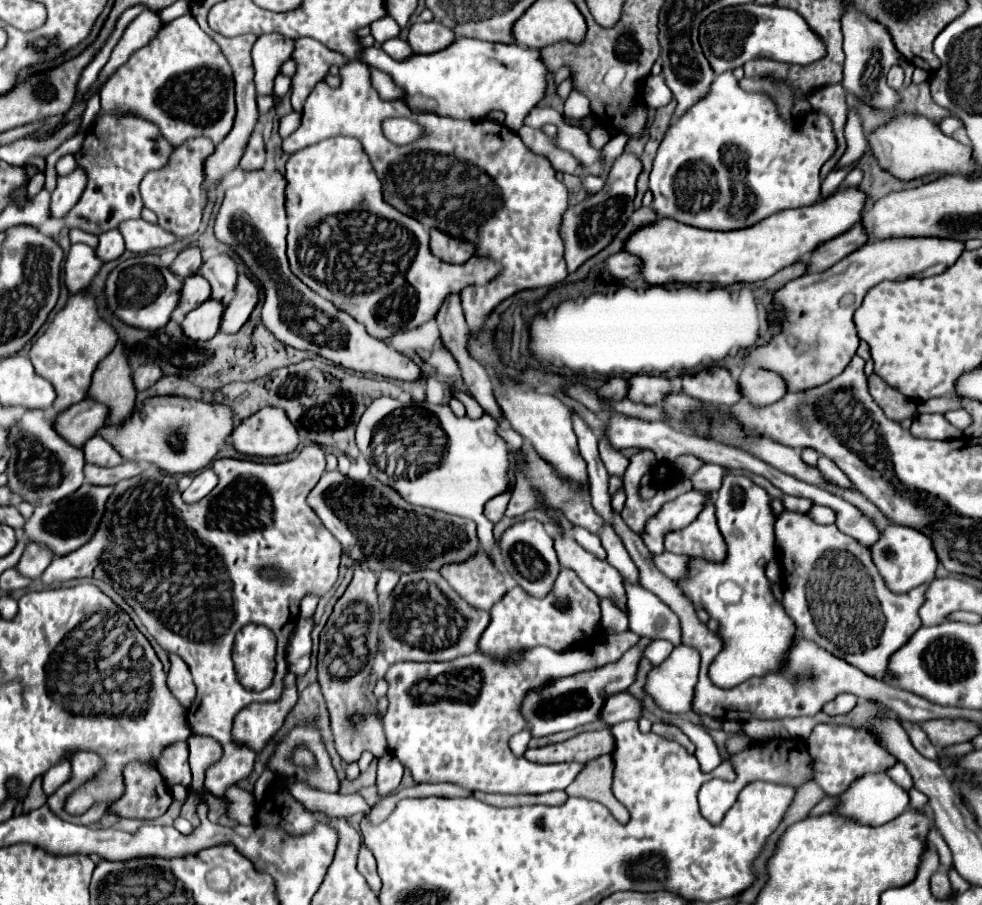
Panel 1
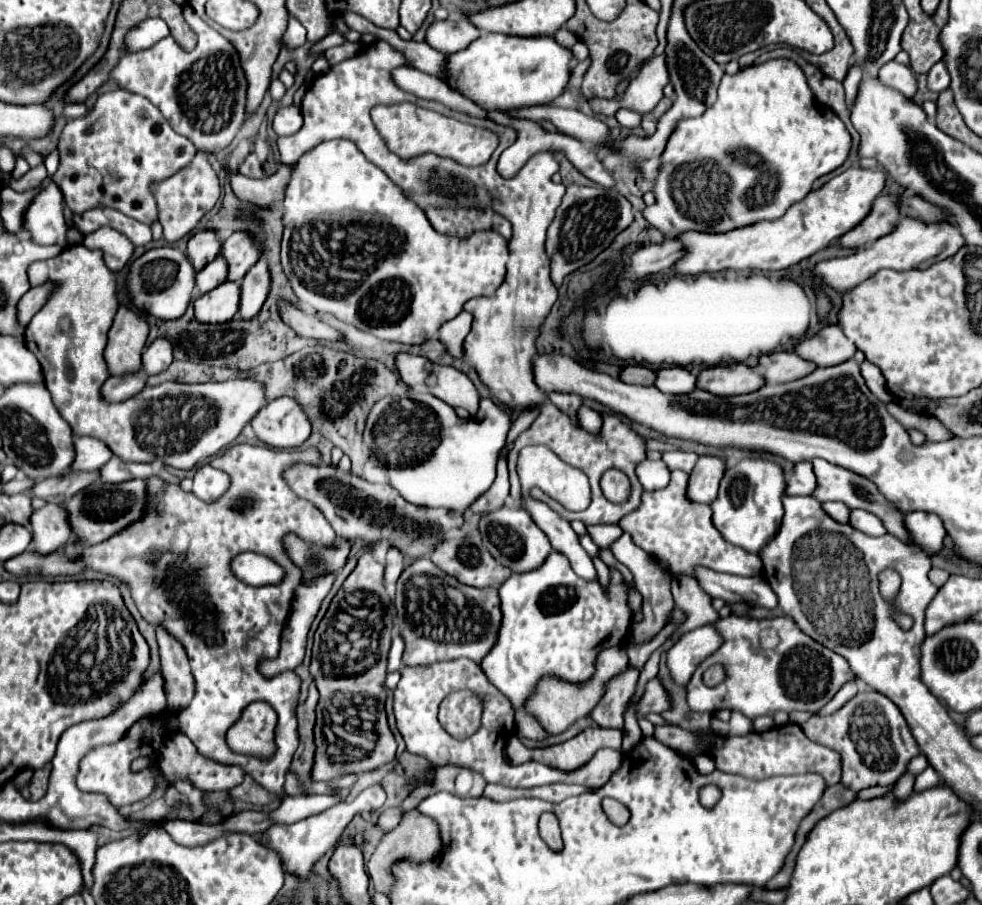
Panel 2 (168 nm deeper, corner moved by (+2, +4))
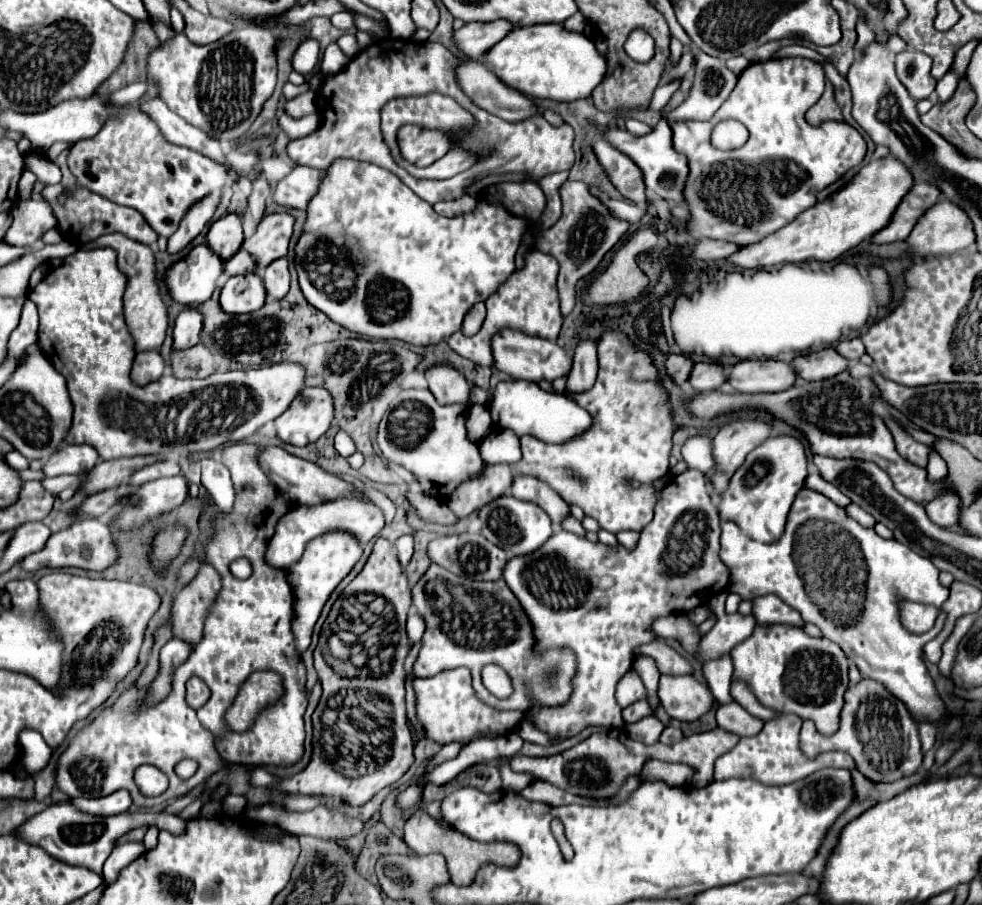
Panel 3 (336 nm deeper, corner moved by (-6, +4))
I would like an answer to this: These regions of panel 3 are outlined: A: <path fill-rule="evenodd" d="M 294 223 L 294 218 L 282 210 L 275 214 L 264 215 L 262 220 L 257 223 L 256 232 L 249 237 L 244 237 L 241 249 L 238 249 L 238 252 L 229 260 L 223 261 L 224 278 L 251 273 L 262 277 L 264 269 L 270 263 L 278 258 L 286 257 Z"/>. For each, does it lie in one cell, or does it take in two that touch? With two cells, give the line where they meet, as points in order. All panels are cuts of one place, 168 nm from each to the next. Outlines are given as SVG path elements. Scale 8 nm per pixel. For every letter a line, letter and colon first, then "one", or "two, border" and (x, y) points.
A: two, border (241, 249), (243, 248), (253, 258), (255, 272)

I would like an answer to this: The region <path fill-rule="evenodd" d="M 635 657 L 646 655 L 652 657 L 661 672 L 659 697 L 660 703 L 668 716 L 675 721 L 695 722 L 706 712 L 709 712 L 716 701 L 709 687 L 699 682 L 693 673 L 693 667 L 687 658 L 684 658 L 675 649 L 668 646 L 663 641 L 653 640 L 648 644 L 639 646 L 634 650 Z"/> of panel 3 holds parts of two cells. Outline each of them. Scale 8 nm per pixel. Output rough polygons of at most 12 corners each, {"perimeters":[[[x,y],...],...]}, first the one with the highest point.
{"perimeters":[[[653,640],[634,650],[635,657],[652,657],[661,675],[693,673],[675,649]],[[691,674],[661,675],[661,706],[675,721],[698,721],[716,706]]]}

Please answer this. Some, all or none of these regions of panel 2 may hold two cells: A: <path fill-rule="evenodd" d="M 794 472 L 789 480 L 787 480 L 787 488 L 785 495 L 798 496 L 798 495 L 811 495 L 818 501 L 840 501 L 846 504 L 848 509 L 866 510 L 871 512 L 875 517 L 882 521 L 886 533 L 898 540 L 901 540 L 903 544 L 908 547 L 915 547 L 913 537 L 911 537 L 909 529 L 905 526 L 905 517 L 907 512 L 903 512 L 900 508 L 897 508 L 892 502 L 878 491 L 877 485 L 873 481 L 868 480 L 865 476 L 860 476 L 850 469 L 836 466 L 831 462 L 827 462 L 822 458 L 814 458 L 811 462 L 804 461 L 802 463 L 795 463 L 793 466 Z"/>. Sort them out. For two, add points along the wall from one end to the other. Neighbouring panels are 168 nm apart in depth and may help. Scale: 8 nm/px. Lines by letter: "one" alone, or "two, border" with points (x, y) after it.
A: two, border (811, 462), (817, 481), (817, 486), (811, 494)

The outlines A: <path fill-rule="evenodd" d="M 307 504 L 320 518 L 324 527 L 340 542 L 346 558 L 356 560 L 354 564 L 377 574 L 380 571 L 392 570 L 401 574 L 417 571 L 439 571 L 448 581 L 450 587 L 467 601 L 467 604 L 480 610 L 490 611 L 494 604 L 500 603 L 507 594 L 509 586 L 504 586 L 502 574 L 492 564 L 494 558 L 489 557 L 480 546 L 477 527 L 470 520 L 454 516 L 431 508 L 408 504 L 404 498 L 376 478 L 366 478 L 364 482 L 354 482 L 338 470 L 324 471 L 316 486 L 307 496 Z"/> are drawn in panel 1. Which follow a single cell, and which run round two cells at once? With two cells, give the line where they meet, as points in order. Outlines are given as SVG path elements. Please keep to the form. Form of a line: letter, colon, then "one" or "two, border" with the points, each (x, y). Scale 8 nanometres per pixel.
A: two, border (481, 549), (463, 562), (447, 563), (438, 570)

